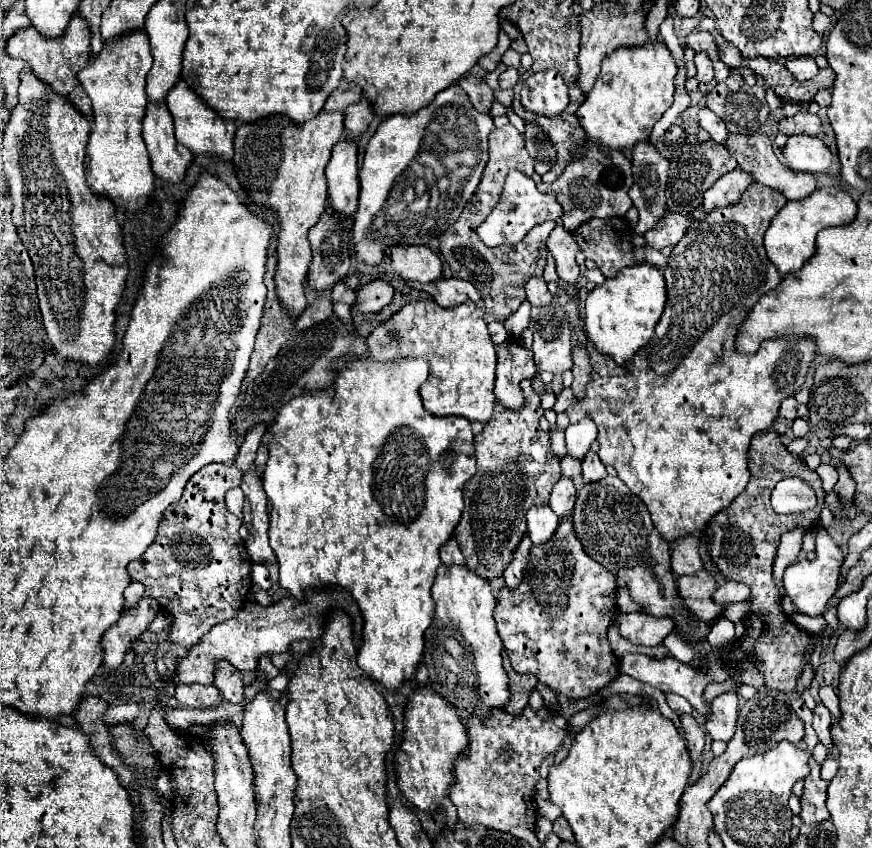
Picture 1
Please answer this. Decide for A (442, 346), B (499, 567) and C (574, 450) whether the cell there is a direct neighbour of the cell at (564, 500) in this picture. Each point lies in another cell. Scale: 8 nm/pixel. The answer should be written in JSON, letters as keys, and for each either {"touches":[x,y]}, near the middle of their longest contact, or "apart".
{"A":"apart","B":{"touches":[551,491]},"C":"apart"}

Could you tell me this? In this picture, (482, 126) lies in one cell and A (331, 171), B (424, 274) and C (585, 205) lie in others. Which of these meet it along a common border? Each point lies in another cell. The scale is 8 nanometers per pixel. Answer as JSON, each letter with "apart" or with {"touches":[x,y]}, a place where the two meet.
{"A":{"touches":[358,191]},"B":{"touches":[404,245]},"C":"apart"}

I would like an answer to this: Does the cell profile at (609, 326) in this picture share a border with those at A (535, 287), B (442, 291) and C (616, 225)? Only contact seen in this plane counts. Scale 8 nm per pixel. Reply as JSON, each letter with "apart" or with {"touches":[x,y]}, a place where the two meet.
{"A":"apart","B":"apart","C":{"touches":[621,269]}}

